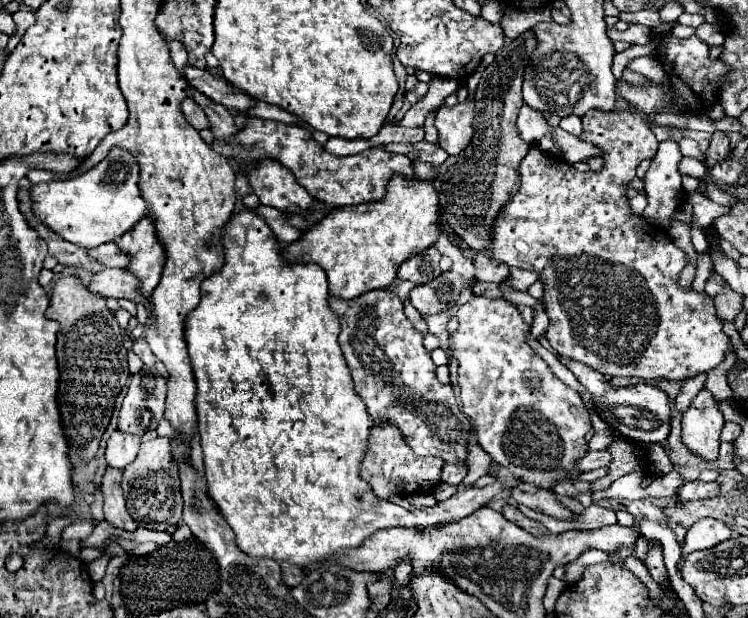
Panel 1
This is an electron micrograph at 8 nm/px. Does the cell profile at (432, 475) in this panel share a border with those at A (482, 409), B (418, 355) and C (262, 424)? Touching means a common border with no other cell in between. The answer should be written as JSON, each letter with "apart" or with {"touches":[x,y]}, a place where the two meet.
{"A":"apart","B":{"touches":[406,442]},"C":{"touches":[359,470]}}

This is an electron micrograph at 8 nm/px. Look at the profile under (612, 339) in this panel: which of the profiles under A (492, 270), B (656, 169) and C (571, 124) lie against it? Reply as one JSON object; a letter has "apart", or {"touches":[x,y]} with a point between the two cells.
{"A":{"touches":[501,261]},"B":{"touches":[651,223]},"C":{"touches":[581,127]}}

